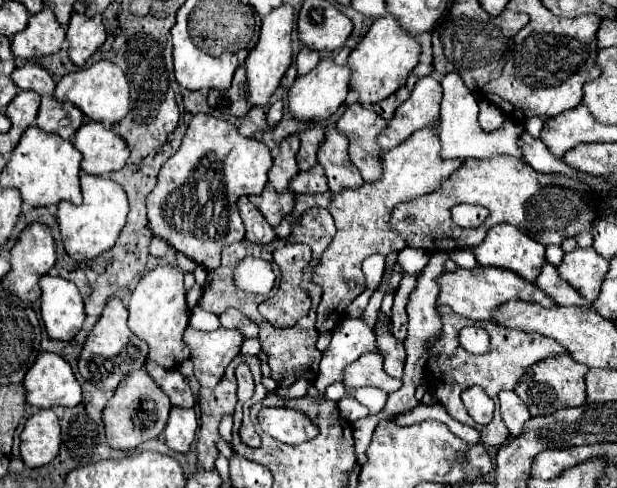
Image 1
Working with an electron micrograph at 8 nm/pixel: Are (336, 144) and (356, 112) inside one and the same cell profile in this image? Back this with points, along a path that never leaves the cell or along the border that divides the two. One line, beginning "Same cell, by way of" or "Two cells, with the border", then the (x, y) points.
Two cells, with the border (335, 130), (347, 136), (348, 154), (350, 160), (353, 162), (353, 165), (357, 167), (357, 169), (361, 172), (364, 182)

